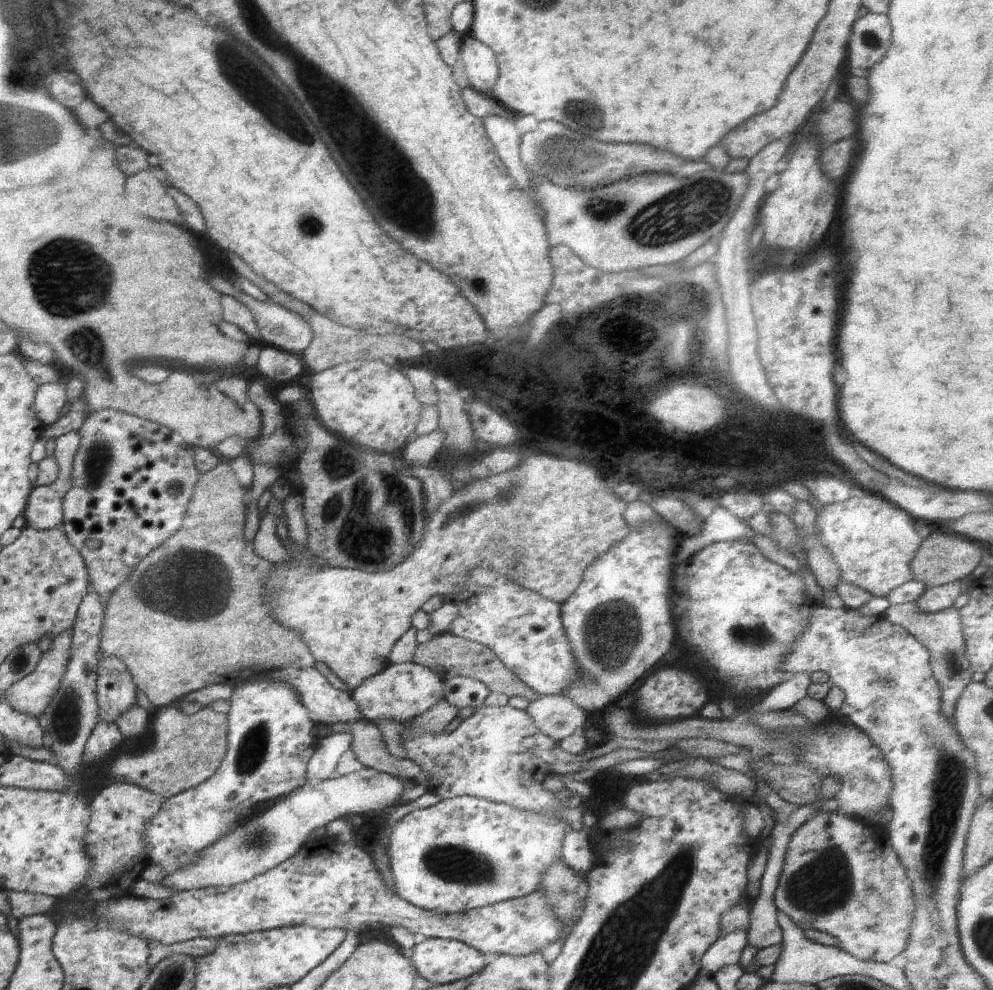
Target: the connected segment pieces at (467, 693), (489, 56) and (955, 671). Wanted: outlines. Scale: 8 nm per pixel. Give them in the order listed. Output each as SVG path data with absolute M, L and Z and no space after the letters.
M457 675L444 677L442 681L443 696L450 704L454 704L458 711L462 708L478 709L484 705L484 700L490 694L489 689L482 682L469 677Z
M474 36L462 37L459 47L460 54L462 54L460 60L462 65L462 74L467 77L470 87L483 95L490 95L499 75L499 66L497 65L497 60L492 49L488 48L488 46L483 42L476 40Z
M916 602L891 605L883 614L888 622L902 626L909 634L912 634L929 654L929 662L934 678L940 684L942 690L941 714L954 721L954 708L962 694L962 690L972 683L972 670L970 662L964 654L964 636L962 636L962 622L960 622L960 609L946 608L938 612L920 612Z

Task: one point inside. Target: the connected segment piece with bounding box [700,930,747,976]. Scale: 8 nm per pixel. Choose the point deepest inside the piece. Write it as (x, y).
(727, 950)

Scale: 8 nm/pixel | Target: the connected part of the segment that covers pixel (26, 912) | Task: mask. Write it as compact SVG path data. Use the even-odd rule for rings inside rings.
M6 890L6 894L8 894L8 906L10 906L9 915L18 920L30 915L46 914L55 909L58 904L58 900L52 896L39 893Z

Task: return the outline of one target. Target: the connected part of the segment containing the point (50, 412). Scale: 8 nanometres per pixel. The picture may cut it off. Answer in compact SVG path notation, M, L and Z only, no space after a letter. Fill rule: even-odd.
M60 382L40 384L38 397L35 402L36 415L45 426L59 420L62 408L67 402L66 389Z

